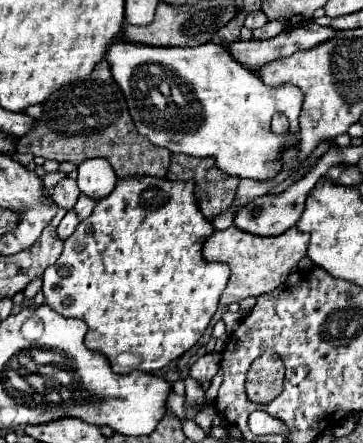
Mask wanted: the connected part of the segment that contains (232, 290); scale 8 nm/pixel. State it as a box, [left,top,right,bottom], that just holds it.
[202,227,310,305]

